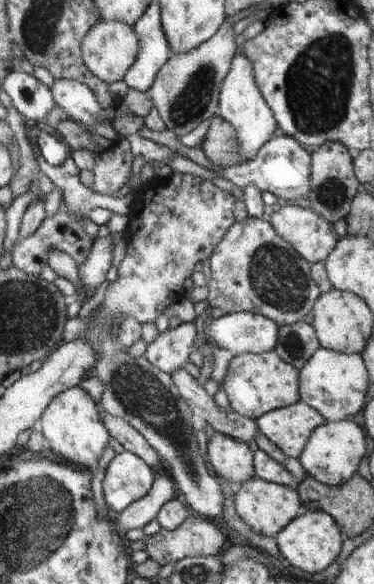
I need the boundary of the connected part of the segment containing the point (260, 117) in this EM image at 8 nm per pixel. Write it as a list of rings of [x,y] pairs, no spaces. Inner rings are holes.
[[[243,53],[235,55],[231,60],[229,71],[223,78],[217,114],[235,129],[237,141],[239,141],[239,153],[245,162],[253,159],[257,155],[257,151],[278,133],[273,111],[265,103],[265,99],[255,83],[253,65]]]

